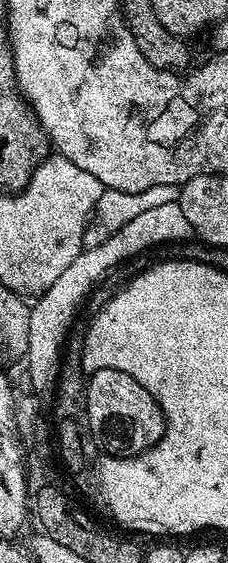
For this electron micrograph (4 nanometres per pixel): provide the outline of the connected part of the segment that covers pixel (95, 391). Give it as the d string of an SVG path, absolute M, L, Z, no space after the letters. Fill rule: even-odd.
M106 369L90 374L87 380L87 394L85 400L88 403L88 411L91 419L86 423L86 428L91 431L91 437L103 448L102 452L116 457L130 457L136 453L141 453L145 449L153 448L163 437L163 412L158 403L149 395L149 391L135 385L131 377L126 377L123 373L109 373Z

